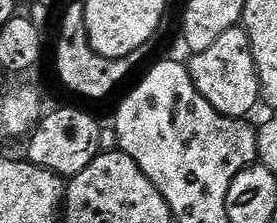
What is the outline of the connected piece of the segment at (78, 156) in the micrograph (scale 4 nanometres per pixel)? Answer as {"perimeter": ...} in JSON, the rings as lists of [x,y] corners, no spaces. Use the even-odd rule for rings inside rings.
{"perimeter":[[[66,106],[63,110],[54,110],[45,115],[42,121],[38,123],[37,126],[34,127],[34,133],[29,135],[28,143],[30,142],[30,147],[27,148],[25,157],[32,163],[33,166],[39,166],[40,168],[44,168],[45,170],[51,170],[52,173],[61,176],[63,179],[69,180],[71,178],[75,178],[77,174],[80,172],[84,172],[84,168],[88,168],[88,164],[92,164],[92,160],[98,157],[100,151],[103,149],[102,146],[102,126],[97,122],[96,119],[93,118],[92,115],[89,114],[86,110],[73,110],[72,107]]]}

